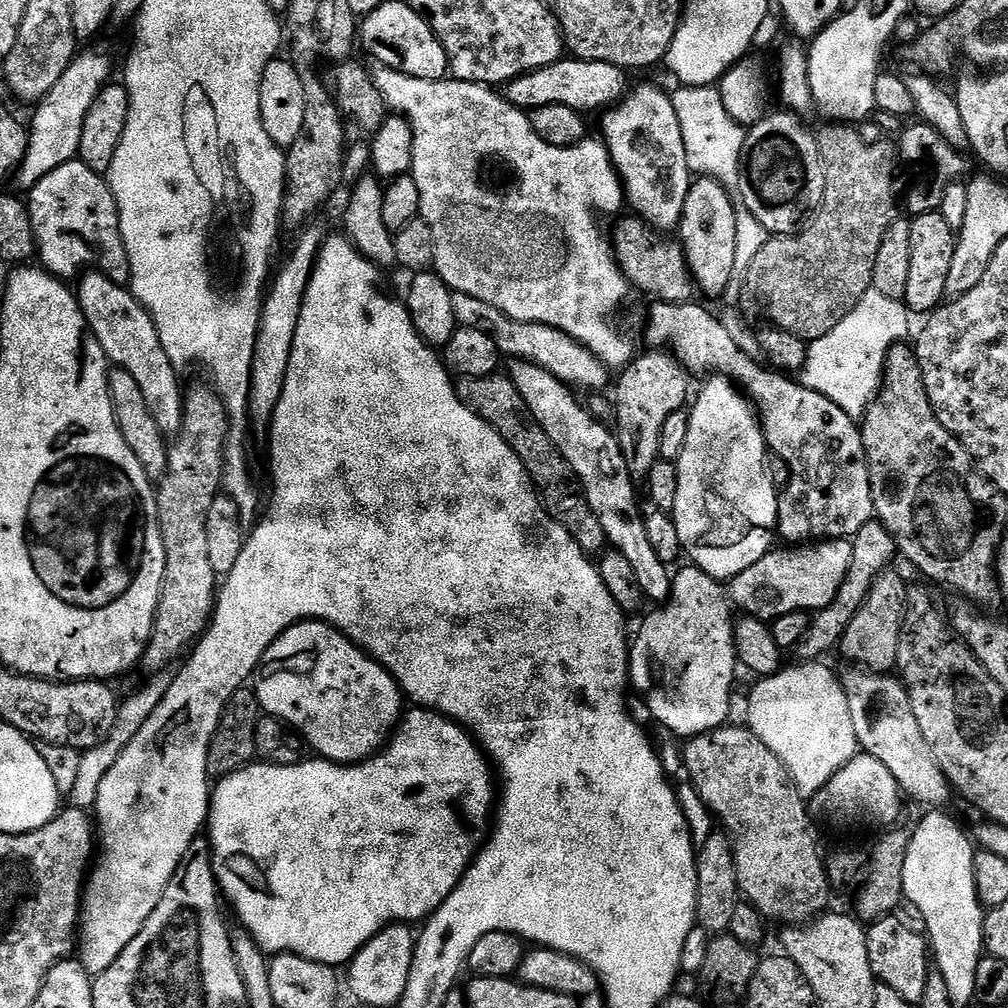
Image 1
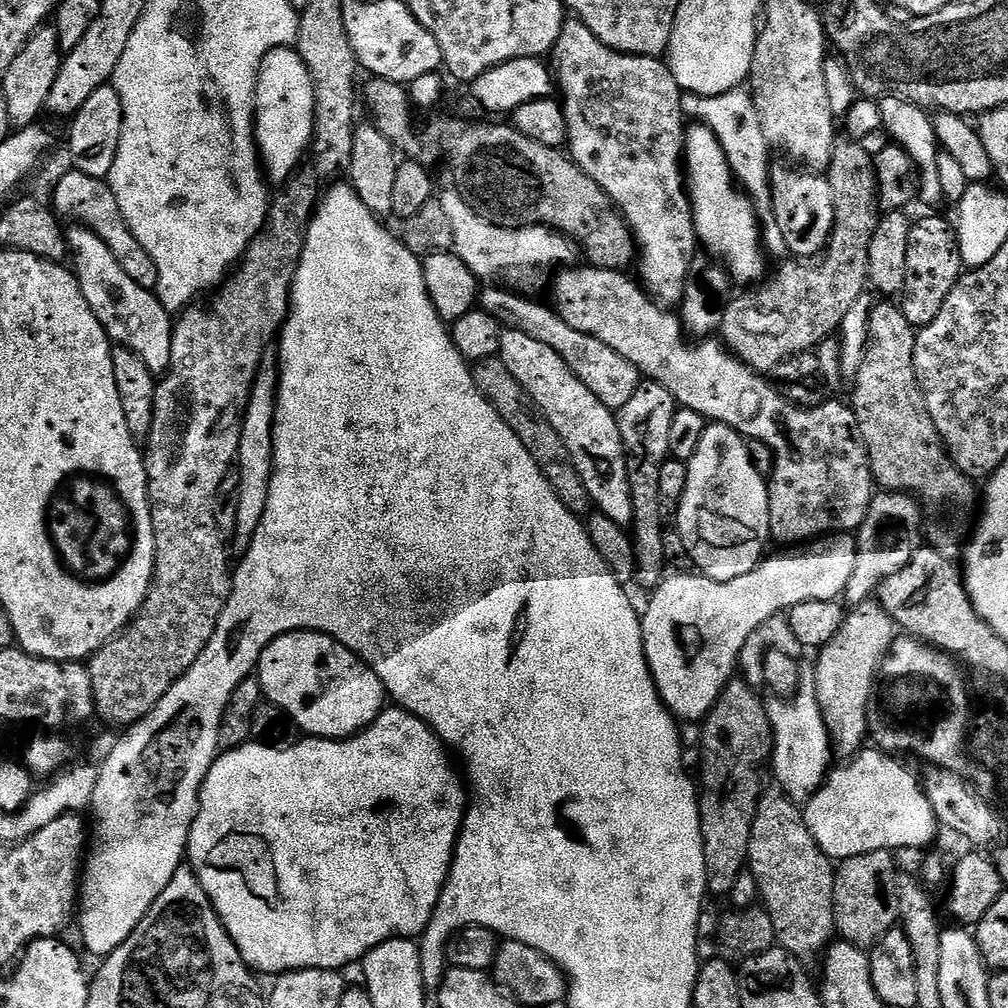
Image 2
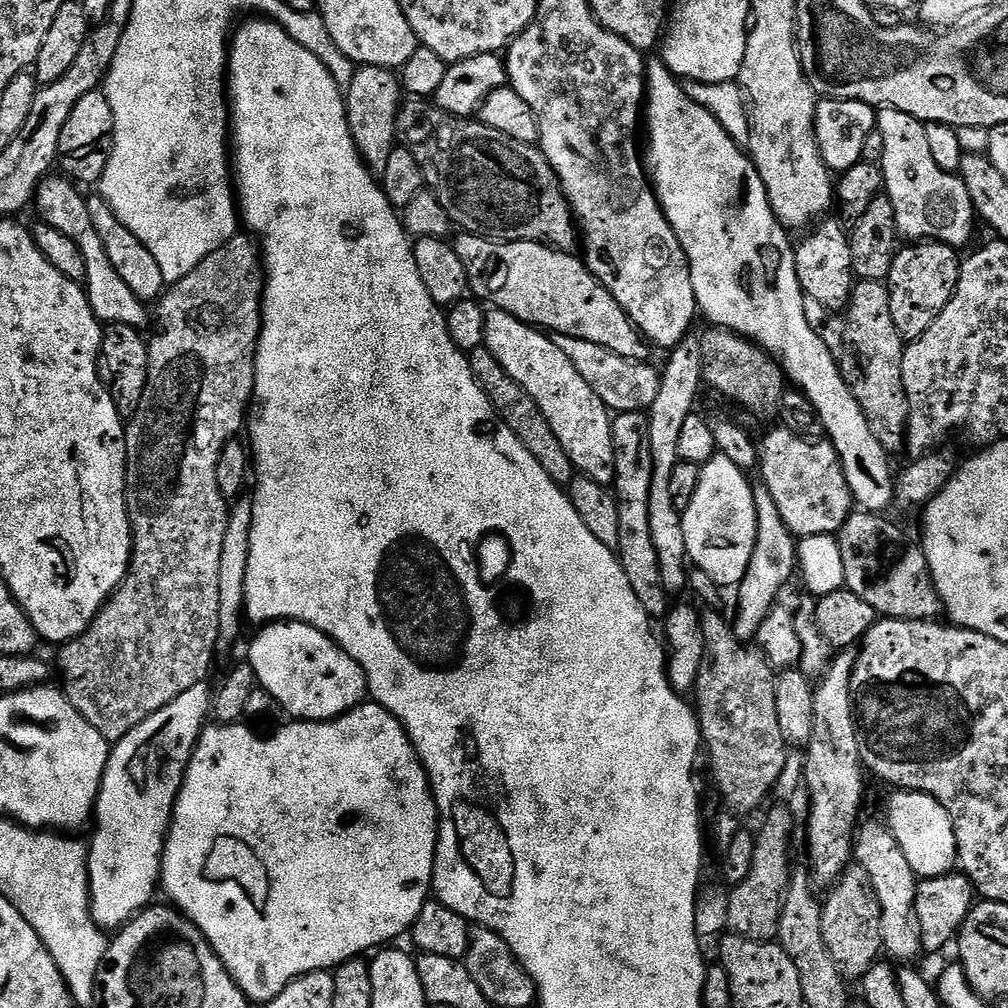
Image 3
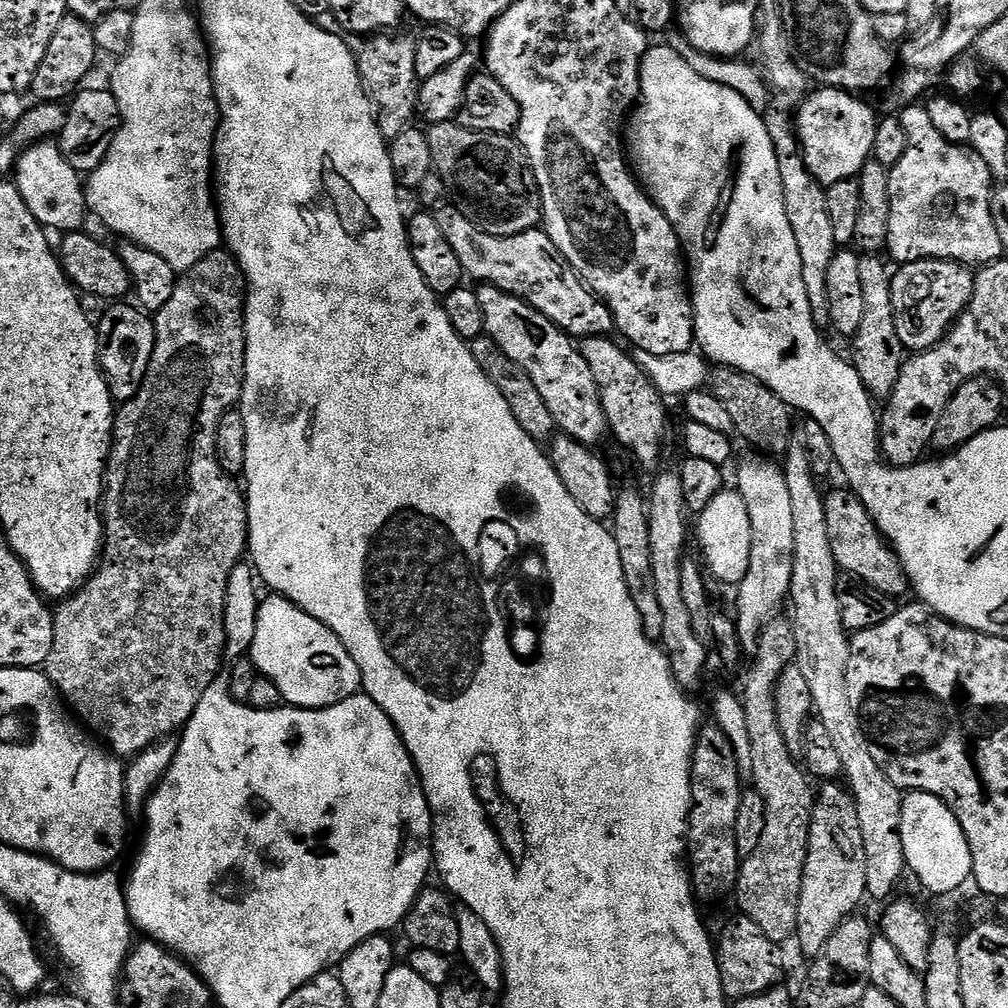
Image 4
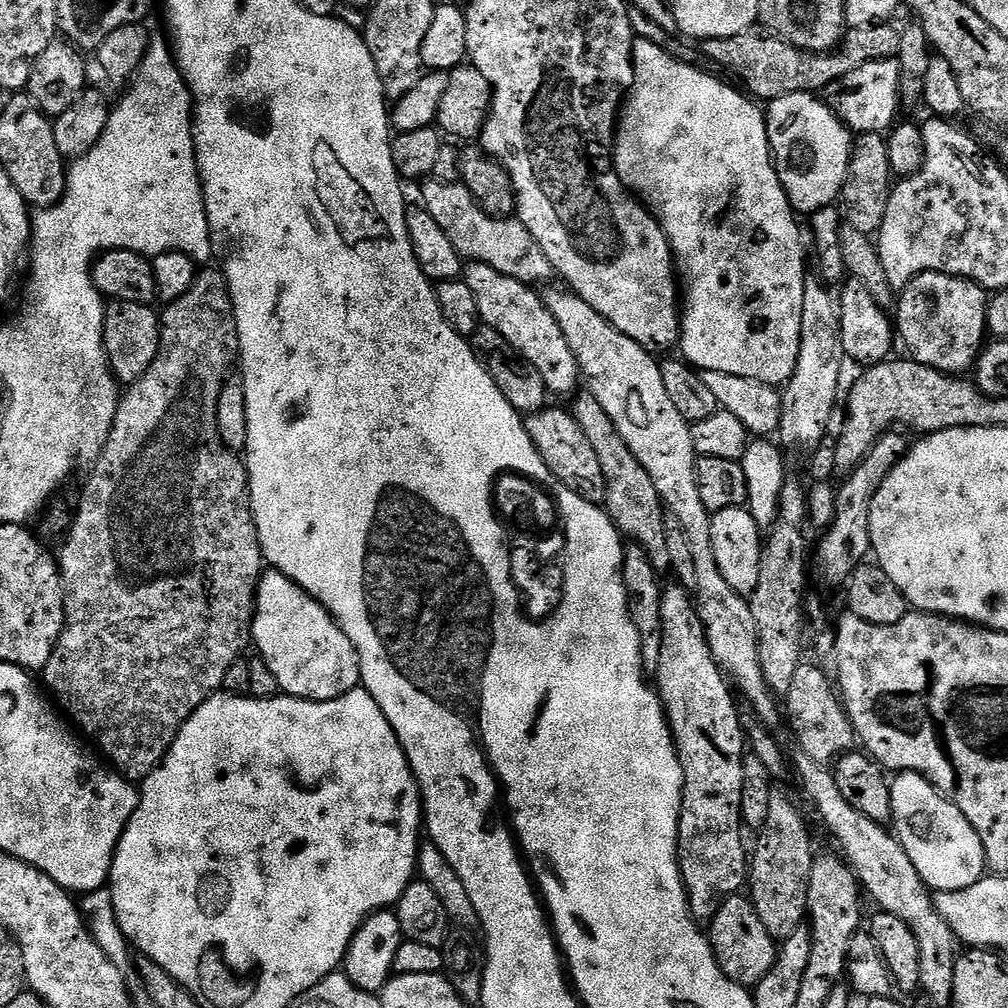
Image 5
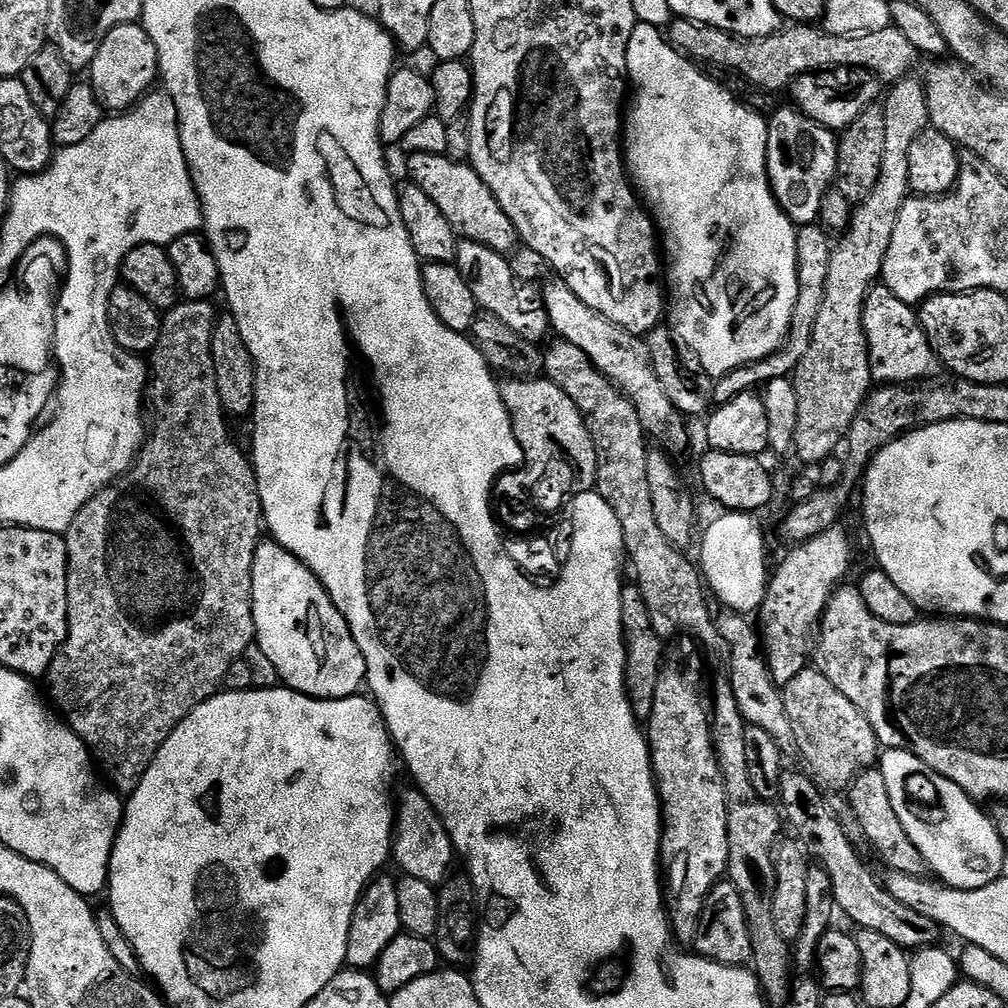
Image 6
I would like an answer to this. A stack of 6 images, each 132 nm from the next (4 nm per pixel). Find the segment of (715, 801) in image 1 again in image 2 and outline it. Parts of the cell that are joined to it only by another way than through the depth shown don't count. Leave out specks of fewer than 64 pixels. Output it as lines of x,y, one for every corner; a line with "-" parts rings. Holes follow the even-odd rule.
761,795
756,806
754,826
750,830
747,871
758,882
760,900
765,912
770,914
770,922
776,931
776,944
797,958
823,953
833,943
836,923
834,922
834,882
836,868
830,857
814,842
804,813
787,795

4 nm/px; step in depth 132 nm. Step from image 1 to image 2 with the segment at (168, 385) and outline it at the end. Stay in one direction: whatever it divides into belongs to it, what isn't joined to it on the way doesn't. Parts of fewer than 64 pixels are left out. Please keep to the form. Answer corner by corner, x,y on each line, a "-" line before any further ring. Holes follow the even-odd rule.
72,226
67,229
66,239
70,253
71,271
76,273
76,281
82,290
82,298
90,302
90,310
102,322
108,331
108,339
121,348
134,350
142,362
154,374
163,374
170,366
170,346
172,345
173,317
164,309
155,291
138,286
122,266
118,266
118,258
94,234
83,226

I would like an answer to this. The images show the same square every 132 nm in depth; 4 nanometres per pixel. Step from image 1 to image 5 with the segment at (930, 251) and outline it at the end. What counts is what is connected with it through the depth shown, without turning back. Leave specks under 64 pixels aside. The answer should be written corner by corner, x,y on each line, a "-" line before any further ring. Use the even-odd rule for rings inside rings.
923,272
899,293
894,304
894,328
898,333
898,340
908,347
907,355
931,368
949,374
964,374
980,359
985,347
988,330
988,302
989,293
976,283
975,280
964,280
961,276
951,276
945,272

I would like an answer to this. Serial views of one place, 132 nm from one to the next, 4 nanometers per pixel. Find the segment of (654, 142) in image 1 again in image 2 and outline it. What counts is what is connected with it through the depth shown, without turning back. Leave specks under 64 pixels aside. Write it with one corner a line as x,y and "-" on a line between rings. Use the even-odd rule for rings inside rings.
575,18
565,19
564,29
560,31
558,42
552,47
550,53
550,67
554,73
554,84
558,89
558,96
562,101
564,117
566,118
566,126
568,127
566,148
570,153
571,160
587,176
594,178
594,182
598,182
598,186
602,186
604,193
612,199
616,209
620,211
624,221
628,223
628,228
638,245
638,268
640,264
641,276
639,276
639,279
642,281
643,287
657,301
663,302
668,306
679,305
680,301
684,299
684,283
688,277
688,271
692,261
698,255
698,241
696,238
696,226
692,222
692,206
686,191
686,176
682,171
684,138
686,135
686,123
684,124
686,122
686,115
683,110
685,97
682,95
682,90
678,86
674,74
668,69
667,63
663,59
655,56
626,56
622,52
615,52
610,46
603,44
581,20

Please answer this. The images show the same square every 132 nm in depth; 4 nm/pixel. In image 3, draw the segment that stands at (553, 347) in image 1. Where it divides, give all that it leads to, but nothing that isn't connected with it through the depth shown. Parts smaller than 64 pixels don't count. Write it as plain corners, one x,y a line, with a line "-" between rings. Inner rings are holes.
556,336
556,345
570,362
574,362
574,370
590,382
594,394
602,398
602,402
613,413
622,412
644,412
651,408
654,398
658,398
661,373
651,368
651,363
643,360
631,360
622,358
594,342
586,342
569,336

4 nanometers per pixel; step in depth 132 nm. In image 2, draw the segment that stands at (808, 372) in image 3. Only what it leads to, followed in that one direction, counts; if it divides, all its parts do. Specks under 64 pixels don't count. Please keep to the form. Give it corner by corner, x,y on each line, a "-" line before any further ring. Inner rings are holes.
701,122
692,125
684,138
682,164
686,169
686,191
692,206
697,241
708,247
706,252
709,257
722,261
737,285
748,286
763,281
766,256
762,251
761,225
754,204
734,183
726,154
711,129

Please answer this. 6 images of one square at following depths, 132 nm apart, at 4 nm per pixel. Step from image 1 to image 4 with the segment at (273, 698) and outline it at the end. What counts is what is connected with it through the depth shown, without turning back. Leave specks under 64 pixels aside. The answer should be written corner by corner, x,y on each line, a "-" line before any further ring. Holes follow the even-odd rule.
268,594
261,599
258,610
258,630
254,630
254,642
250,649
250,659
256,665
257,673
265,676
282,694
284,704
294,708
329,708
361,691
360,671
350,658
346,646
322,622
306,614
285,596

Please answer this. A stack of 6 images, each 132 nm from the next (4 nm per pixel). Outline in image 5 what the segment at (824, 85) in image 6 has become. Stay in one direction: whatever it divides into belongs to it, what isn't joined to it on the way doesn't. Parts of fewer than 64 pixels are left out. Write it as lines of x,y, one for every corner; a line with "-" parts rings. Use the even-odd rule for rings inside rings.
899,59
867,60
853,72
847,72
840,79
830,82
822,93
835,114
853,133
887,133
897,123
902,99
900,94

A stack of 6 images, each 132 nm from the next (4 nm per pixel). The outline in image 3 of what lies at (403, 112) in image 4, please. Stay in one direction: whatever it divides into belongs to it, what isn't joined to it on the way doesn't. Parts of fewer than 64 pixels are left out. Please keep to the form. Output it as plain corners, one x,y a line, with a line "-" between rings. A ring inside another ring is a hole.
369,64
356,68
354,78
346,86
348,125
356,148
369,172
383,174
390,154
398,147
396,119
402,103
401,77
391,68
379,68

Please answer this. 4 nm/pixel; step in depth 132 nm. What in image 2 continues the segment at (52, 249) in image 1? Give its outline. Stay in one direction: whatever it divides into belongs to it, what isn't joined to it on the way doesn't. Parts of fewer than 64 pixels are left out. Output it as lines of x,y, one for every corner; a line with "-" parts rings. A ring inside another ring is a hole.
68,170
68,173
56,184
56,193
50,199
51,207
57,217
63,218
68,222
79,221
83,227
90,229
118,258
118,266
138,282
138,286
143,288
155,289
158,282
158,266
154,266
154,258
142,250
142,242
134,238
130,226
126,226
126,218
122,218
122,210
118,206
118,198
114,198
112,187
104,180
90,178
90,174
82,174
75,170
-
65,216
65,217
64,217
-
80,219
80,220
76,220

